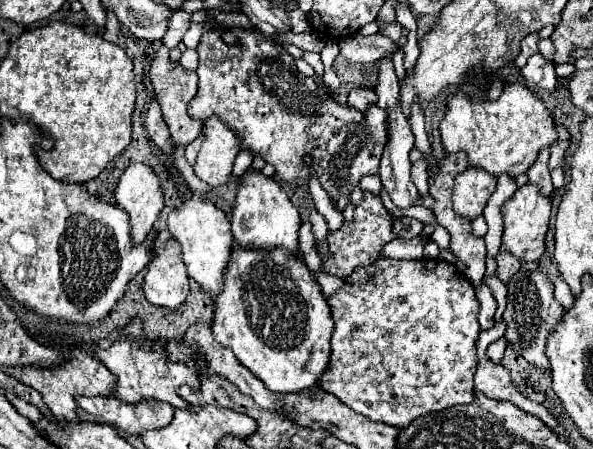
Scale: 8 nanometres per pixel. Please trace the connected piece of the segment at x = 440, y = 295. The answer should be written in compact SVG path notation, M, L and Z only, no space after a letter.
M380 257L370 267L358 267L358 271L354 271L354 275L348 275L344 279L344 285L330 295L328 305L332 309L332 319L336 325L334 325L332 339L330 339L330 343L332 343L330 363L328 363L326 373L320 377L320 387L324 391L336 395L342 403L346 403L356 413L362 413L364 417L368 417L372 421L380 421L380 423L402 429L420 415L428 415L432 411L442 411L442 409L454 407L454 405L466 405L466 403L474 401L474 371L476 371L476 341L478 341L478 333L480 333L480 325L478 325L480 303L474 295L474 285L462 273L458 273L456 267L450 265L448 261L440 261L440 259L404 261L404 259Z

